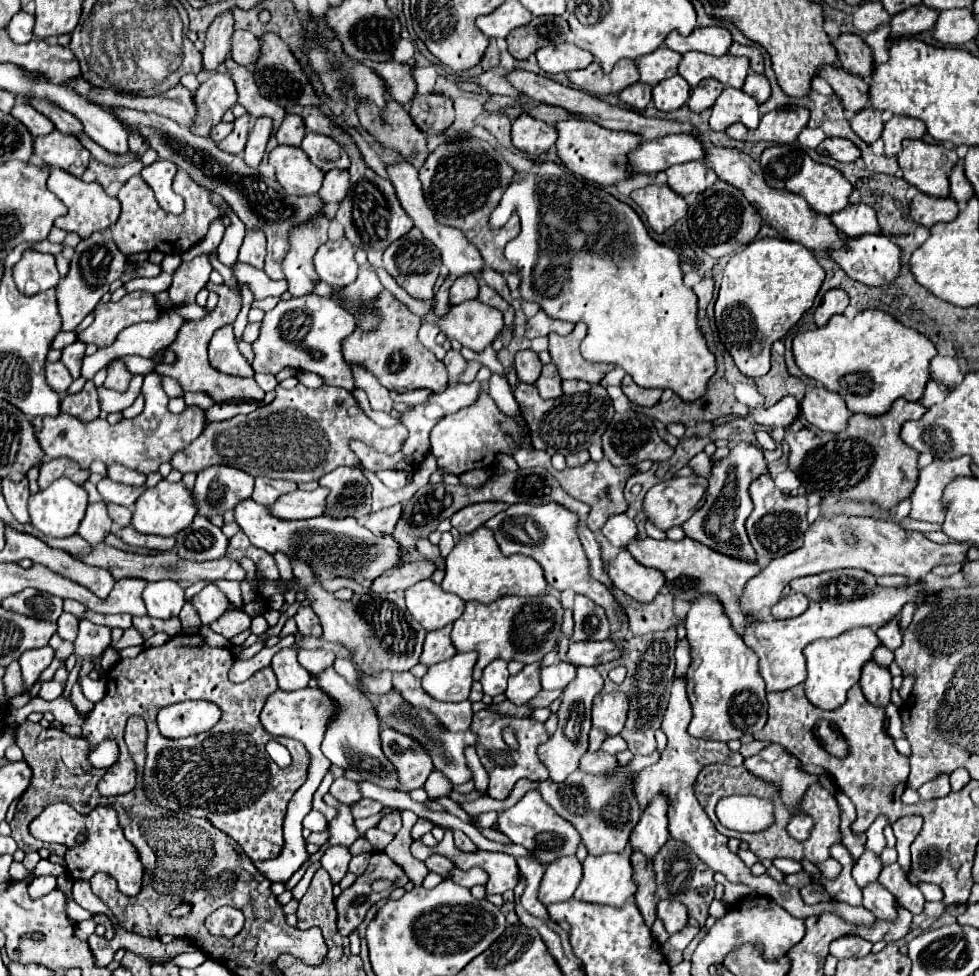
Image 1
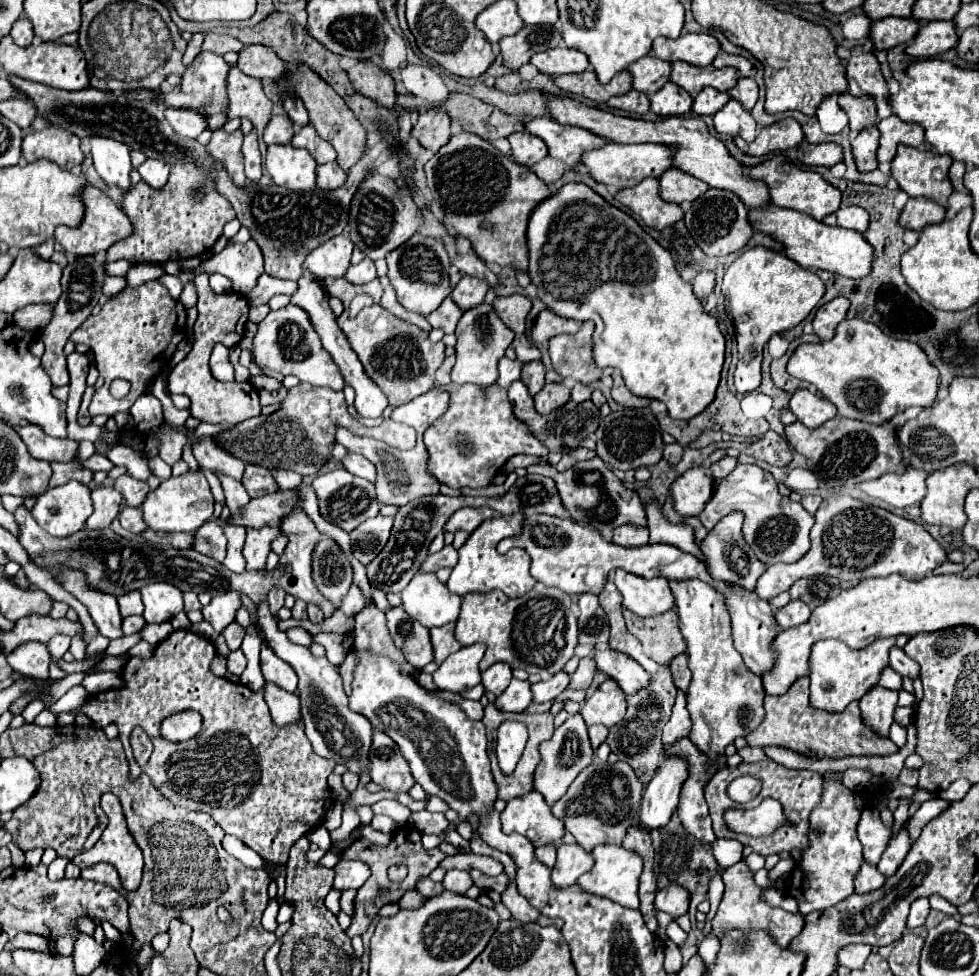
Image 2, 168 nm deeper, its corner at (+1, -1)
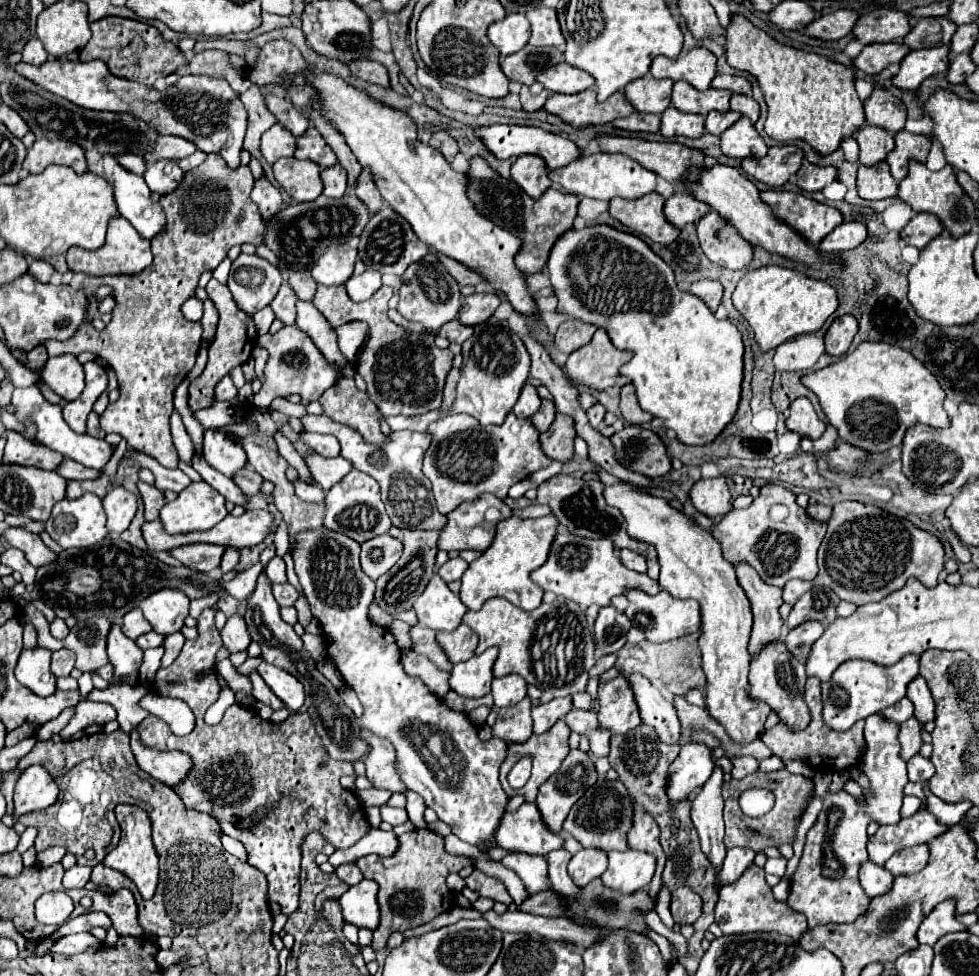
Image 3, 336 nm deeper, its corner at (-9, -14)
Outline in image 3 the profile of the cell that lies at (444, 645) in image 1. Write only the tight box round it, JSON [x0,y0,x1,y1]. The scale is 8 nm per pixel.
[436,624,478,664]

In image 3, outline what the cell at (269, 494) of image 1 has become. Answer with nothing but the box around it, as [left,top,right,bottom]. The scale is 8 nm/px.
[232,468,262,496]

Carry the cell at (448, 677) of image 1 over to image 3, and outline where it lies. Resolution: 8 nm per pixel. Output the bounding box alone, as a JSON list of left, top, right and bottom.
[450,646,498,698]

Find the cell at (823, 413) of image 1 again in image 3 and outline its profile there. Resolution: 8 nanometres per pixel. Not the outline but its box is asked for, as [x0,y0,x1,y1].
[786,398,826,440]

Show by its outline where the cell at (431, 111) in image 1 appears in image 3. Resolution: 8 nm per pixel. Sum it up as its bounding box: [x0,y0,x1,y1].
[430,132,458,164]

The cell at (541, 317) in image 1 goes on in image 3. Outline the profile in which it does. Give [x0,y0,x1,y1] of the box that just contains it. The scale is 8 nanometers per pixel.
[554,320,596,354]

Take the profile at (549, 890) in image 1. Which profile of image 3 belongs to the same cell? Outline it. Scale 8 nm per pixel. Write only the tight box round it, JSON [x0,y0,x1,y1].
[568,848,608,886]

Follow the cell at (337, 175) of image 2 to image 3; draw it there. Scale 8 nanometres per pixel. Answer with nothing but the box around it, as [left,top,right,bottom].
[320,164,348,196]

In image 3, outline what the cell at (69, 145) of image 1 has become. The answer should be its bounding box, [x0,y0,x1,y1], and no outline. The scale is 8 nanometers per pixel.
[22,138,86,174]

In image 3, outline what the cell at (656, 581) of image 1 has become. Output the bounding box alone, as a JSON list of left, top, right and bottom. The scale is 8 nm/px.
[626,590,702,642]

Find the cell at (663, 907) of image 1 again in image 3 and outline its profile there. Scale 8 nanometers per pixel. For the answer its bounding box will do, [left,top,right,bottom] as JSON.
[670,886,702,924]

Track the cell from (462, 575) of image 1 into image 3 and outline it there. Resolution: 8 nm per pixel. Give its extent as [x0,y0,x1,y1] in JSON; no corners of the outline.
[460,516,558,610]

